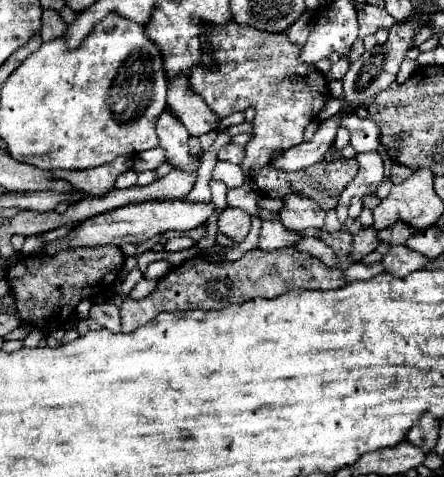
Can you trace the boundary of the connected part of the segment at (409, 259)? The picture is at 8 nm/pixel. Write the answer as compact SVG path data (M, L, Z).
M390 246L390 250L382 256L382 266L384 266L384 272L396 278L404 278L410 272L424 268L426 260L428 260L426 256L416 254L406 246Z

